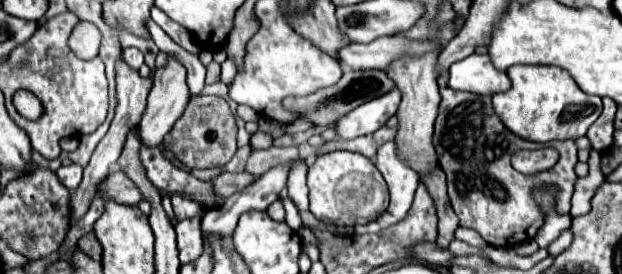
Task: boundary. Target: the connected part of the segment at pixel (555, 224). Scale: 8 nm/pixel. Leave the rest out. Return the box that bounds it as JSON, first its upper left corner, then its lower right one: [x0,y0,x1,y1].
[534,215,572,247]

